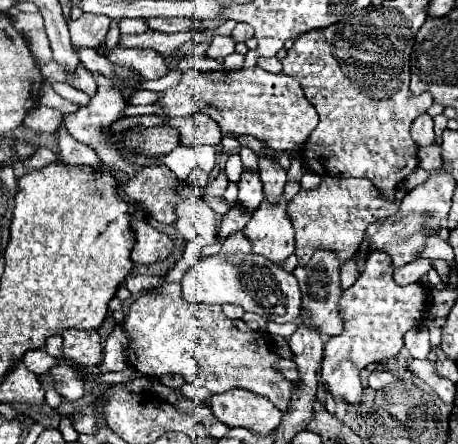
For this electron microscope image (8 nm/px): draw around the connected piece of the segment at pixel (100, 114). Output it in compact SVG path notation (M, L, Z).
M92 73L92 75L94 75L94 79L96 79L96 83L98 83L96 95L90 99L90 103L88 103L86 107L82 107L80 111L76 111L74 115L62 115L62 121L60 121L60 123L66 127L66 131L68 131L76 141L80 141L80 143L92 147L92 149L98 153L98 157L100 157L102 163L106 163L106 165L110 165L110 167L114 167L114 169L120 169L122 173L126 173L126 175L130 177L130 175L134 175L134 173L138 171L138 165L130 163L130 159L126 157L126 153L124 153L120 147L116 147L116 145L118 145L118 137L106 131L114 121L122 119L120 113L122 113L124 107L126 107L126 99L124 99L124 95L122 95L116 87L112 87L112 81L110 81L110 79L106 79L106 77L98 75L98 73Z

